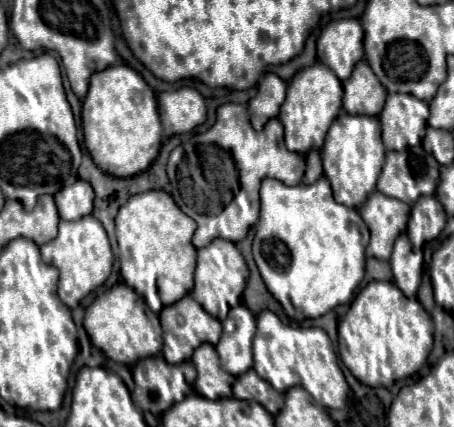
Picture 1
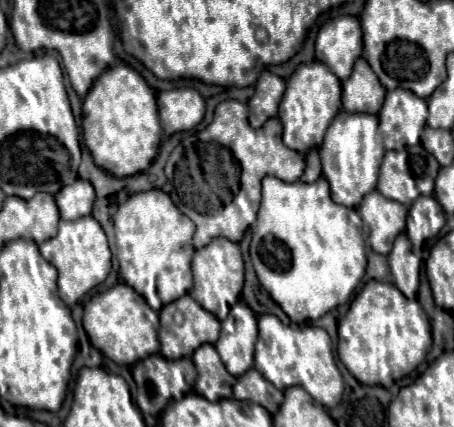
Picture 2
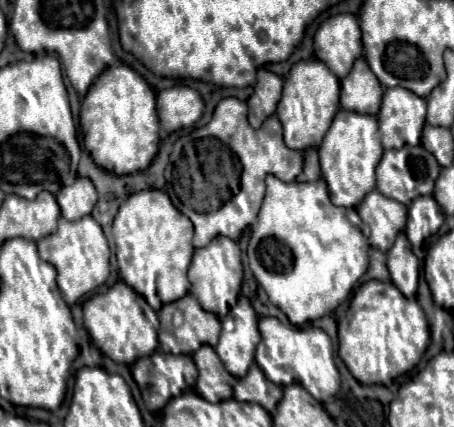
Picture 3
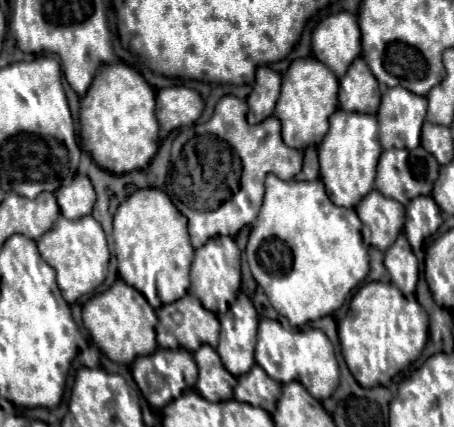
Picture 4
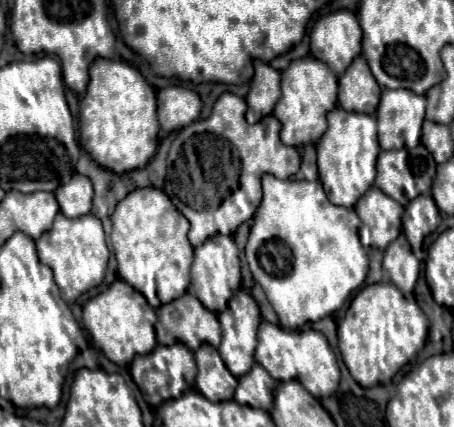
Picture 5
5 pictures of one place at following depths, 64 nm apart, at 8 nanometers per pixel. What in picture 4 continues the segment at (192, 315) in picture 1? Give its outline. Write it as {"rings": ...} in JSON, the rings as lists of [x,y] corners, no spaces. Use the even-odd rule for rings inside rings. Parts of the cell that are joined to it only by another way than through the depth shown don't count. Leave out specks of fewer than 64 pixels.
{"rings":[[[186,294],[184,298],[180,298],[180,300],[172,302],[172,304],[164,304],[164,306],[157,309],[156,313],[158,320],[160,320],[158,326],[156,326],[156,340],[158,340],[158,344],[162,348],[168,348],[168,350],[184,348],[188,352],[196,352],[196,348],[202,346],[202,344],[209,344],[213,348],[217,347],[220,333],[218,317],[214,312],[208,312],[194,296]],[[166,308],[170,308],[170,312],[166,312]],[[170,322],[178,322],[178,324],[170,324]]]}

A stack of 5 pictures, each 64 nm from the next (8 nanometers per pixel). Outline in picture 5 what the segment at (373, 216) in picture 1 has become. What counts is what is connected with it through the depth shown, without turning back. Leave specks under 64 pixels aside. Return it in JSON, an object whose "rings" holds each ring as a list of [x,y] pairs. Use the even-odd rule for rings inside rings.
{"rings":[[[370,188],[354,208],[362,221],[359,236],[364,247],[384,250],[400,234],[404,208],[390,196],[384,196],[380,188]]]}

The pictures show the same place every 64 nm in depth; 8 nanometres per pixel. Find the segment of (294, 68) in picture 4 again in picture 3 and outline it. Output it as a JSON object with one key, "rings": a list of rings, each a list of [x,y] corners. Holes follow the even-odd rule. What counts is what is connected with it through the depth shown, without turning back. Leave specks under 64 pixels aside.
{"rings":[[[302,60],[292,66],[290,74],[284,80],[284,92],[276,112],[284,126],[284,142],[288,144],[288,148],[306,150],[310,146],[318,148],[322,144],[322,138],[330,128],[334,114],[338,112],[338,96],[340,80],[332,76],[328,66],[320,64],[320,60]]]}

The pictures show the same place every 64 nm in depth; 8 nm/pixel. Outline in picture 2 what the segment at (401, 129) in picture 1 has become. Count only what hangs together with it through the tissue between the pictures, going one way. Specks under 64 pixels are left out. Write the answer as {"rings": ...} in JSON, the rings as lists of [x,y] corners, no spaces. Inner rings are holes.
{"rings":[[[402,88],[390,90],[378,118],[386,150],[414,146],[420,142],[420,134],[426,126],[426,100],[412,92],[404,92]]]}

